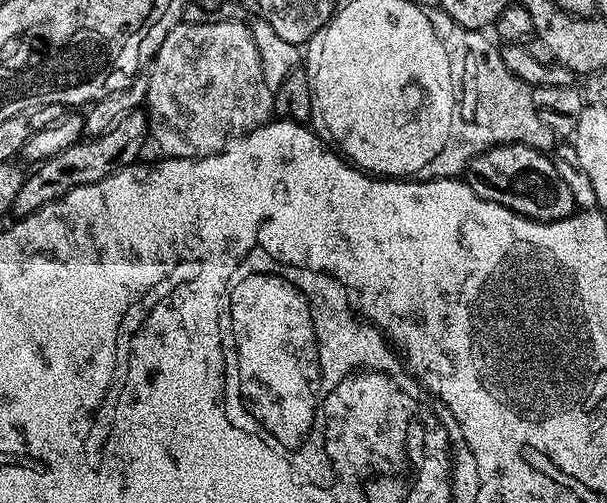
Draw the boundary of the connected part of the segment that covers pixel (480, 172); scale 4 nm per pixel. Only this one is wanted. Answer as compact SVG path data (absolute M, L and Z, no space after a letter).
M496 145L485 153L479 153L468 165L466 183L482 199L498 203L532 221L561 221L578 209L570 188L566 187L562 176L555 170L551 156L539 149L531 149L528 145Z

